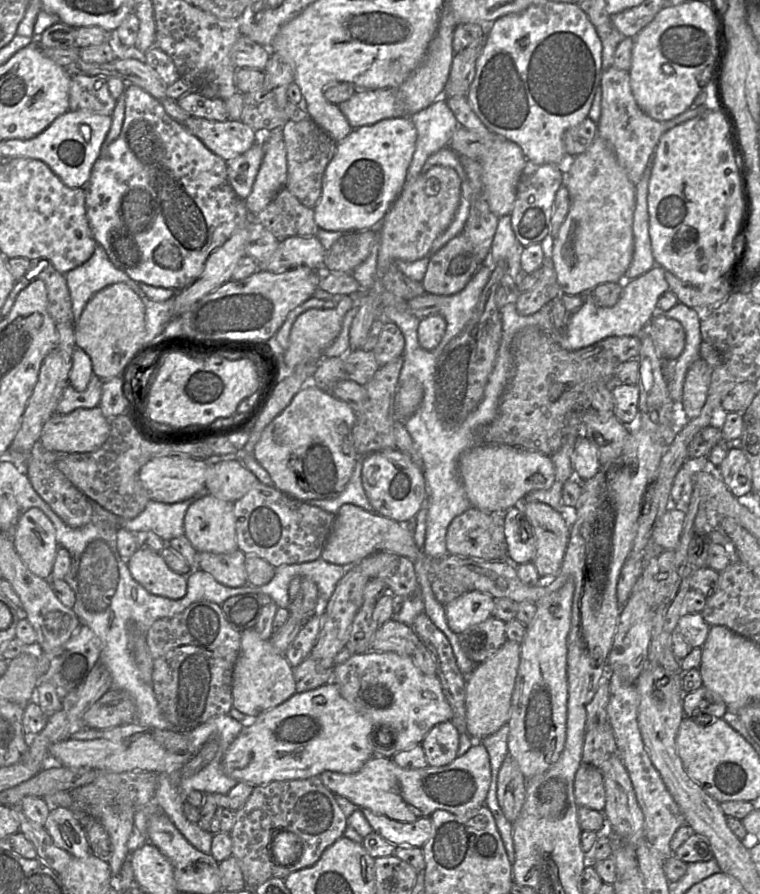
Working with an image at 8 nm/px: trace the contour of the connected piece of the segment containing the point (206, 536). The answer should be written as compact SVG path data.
M211 494L195 501L184 517L184 535L198 553L234 552L238 547L233 503Z

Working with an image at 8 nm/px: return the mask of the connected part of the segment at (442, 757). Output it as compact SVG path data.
M451 720L435 725L424 737L422 748L428 766L439 767L457 758L460 732Z

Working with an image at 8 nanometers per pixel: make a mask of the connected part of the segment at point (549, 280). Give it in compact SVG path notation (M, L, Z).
M544 257L542 274L537 283L515 298L517 312L523 316L534 314L561 294L564 293L558 284L553 262L550 257Z

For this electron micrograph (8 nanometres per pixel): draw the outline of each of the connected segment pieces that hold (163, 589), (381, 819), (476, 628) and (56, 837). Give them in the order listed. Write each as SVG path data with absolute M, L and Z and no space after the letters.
M137 549L127 567L133 579L151 594L179 600L187 592L186 576L171 570L158 552Z
M361 809L373 830L395 846L423 847L432 834L430 817L400 822L369 809Z
M489 617L459 634L460 646L465 655L476 665L492 656L505 642L506 624Z
M68 808L52 809L44 827L59 848L73 858L86 858L91 854L86 833L76 816Z

